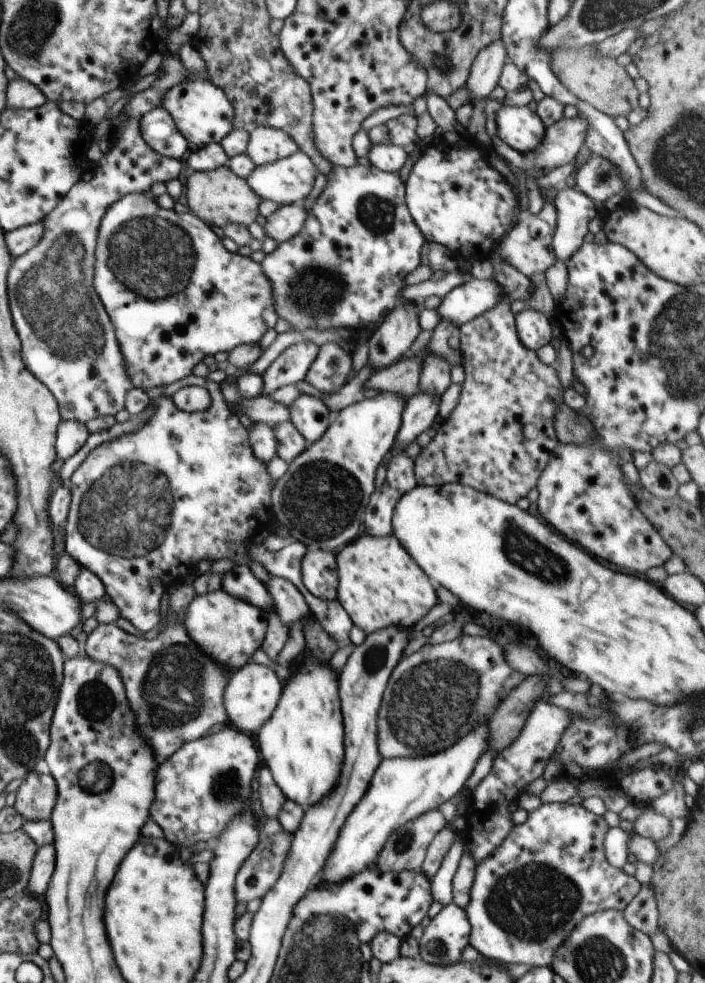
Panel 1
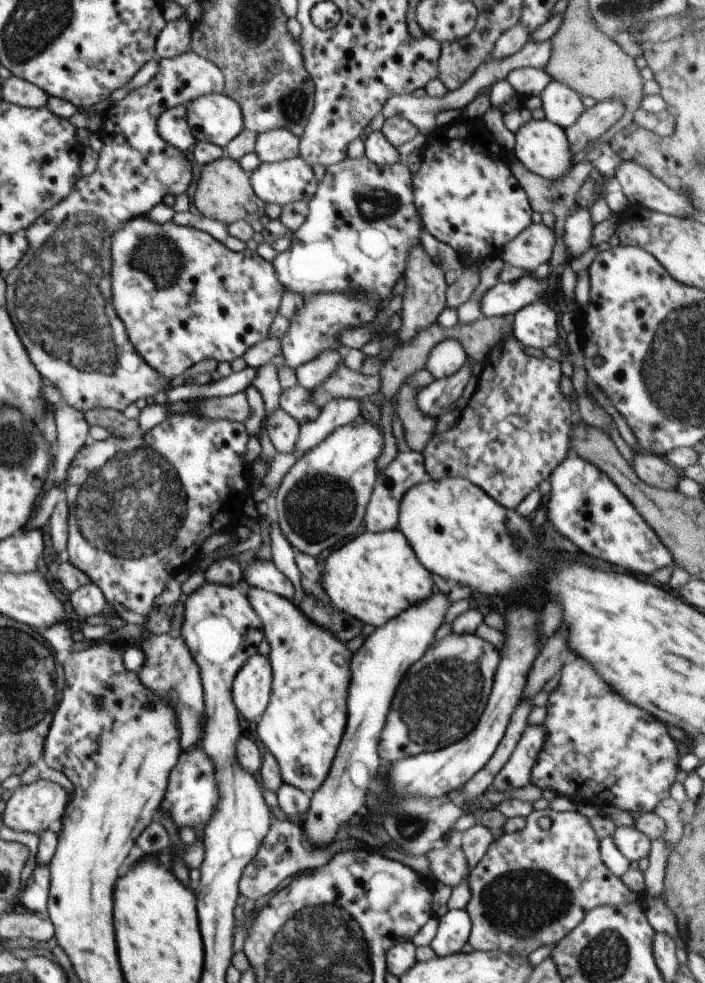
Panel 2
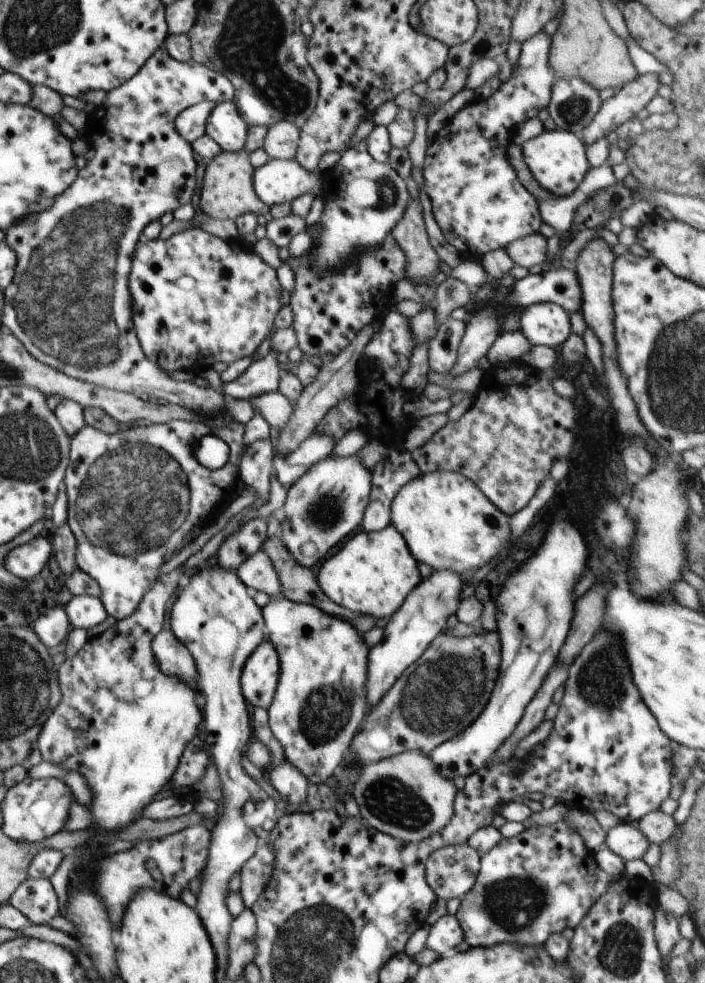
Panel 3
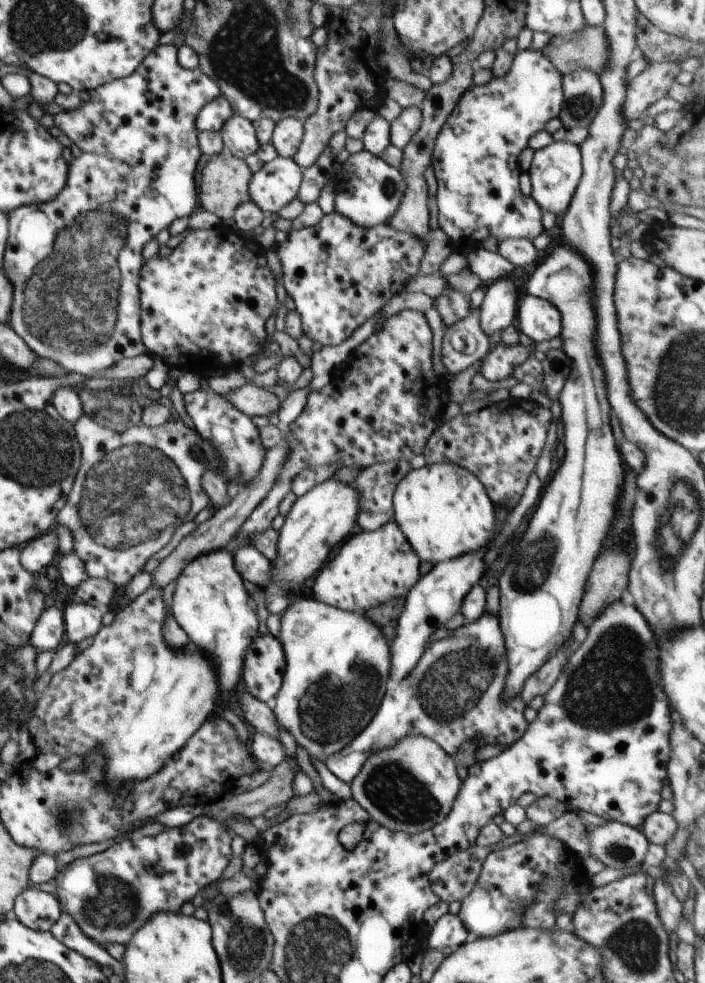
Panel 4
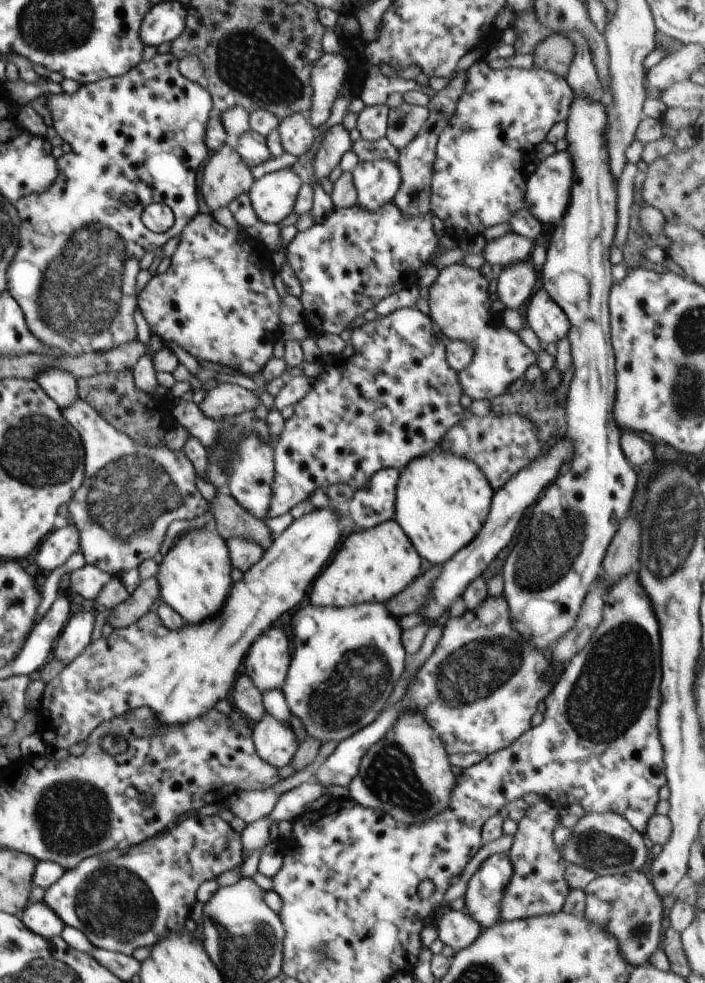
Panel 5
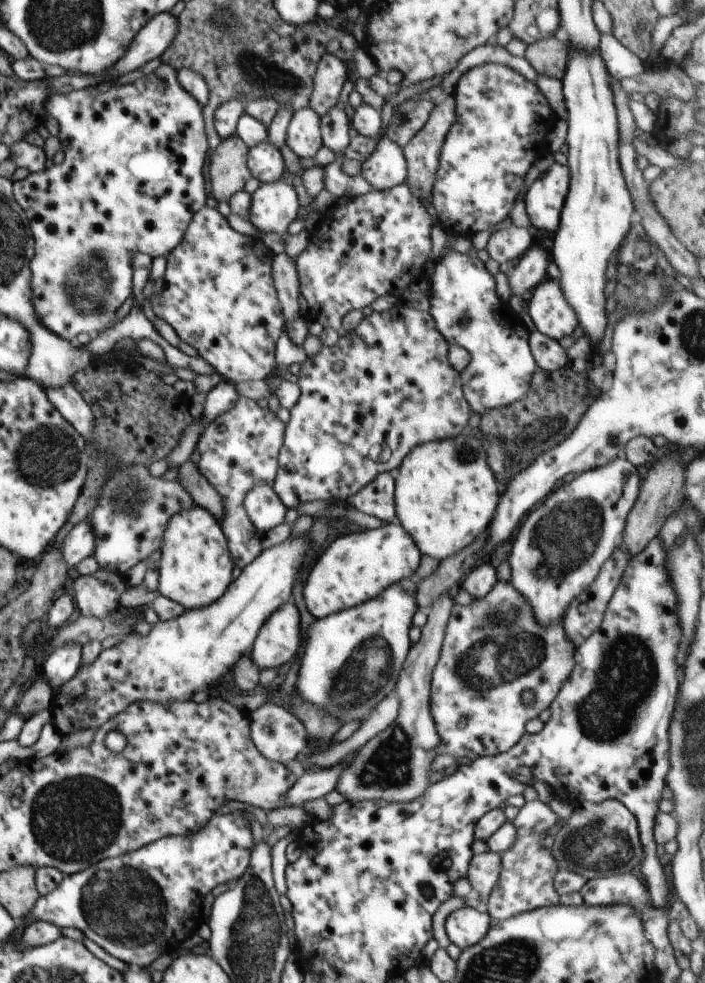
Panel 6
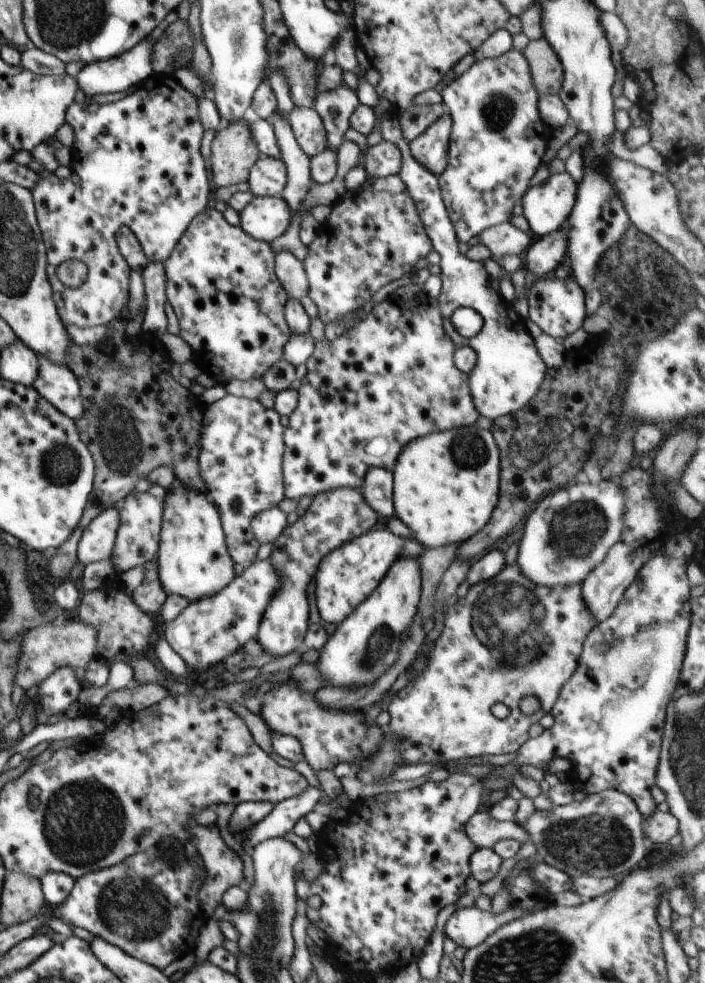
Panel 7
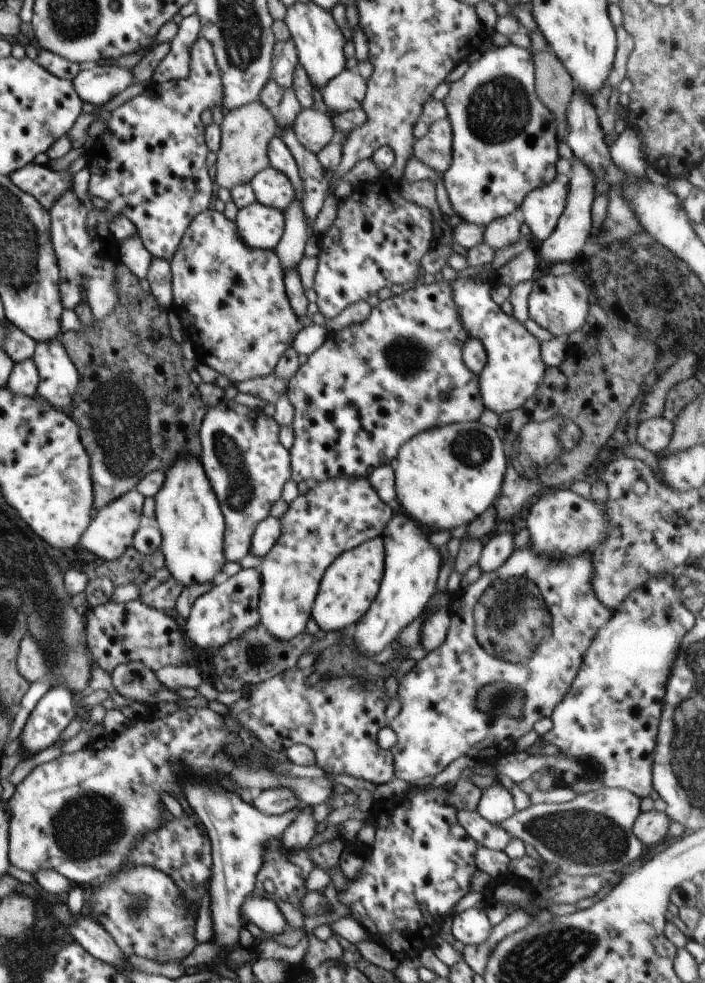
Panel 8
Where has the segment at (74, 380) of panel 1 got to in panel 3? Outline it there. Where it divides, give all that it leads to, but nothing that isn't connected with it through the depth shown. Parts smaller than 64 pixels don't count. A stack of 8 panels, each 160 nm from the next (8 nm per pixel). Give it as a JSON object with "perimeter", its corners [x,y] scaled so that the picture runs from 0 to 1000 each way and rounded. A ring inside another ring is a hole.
{"perimeter":[[[233,45],[216,55],[216,57],[204,64],[204,67],[183,82],[167,87],[162,92],[152,95],[152,99],[138,108],[126,118],[126,125],[122,130],[121,141],[128,151],[133,151],[135,158],[129,163],[123,163],[122,170],[111,174],[108,185],[102,185],[99,191],[78,200],[77,208],[71,214],[60,215],[54,218],[47,218],[43,221],[34,221],[30,225],[14,229],[11,233],[6,234],[9,246],[14,246],[14,250],[23,256],[23,279],[20,279],[20,287],[9,293],[9,303],[6,303],[6,315],[3,315],[3,330],[37,352],[37,356],[52,364],[57,368],[84,376],[85,378],[101,383],[102,385],[136,392],[145,395],[162,396],[166,398],[176,398],[196,403],[197,401],[210,401],[211,405],[224,405],[226,409],[244,410],[265,416],[272,416],[278,420],[285,420],[298,434],[319,434],[330,429],[330,425],[319,420],[319,410],[322,409],[315,398],[308,398],[302,394],[287,394],[278,392],[272,388],[250,389],[243,387],[238,381],[218,368],[207,364],[201,356],[199,347],[196,346],[193,335],[187,323],[186,314],[186,299],[183,298],[183,279],[186,278],[186,271],[189,266],[189,258],[193,254],[193,249],[199,246],[201,235],[206,234],[214,226],[224,225],[235,216],[247,216],[252,211],[265,209],[271,205],[275,197],[275,190],[278,189],[278,171],[281,171],[282,161],[275,155],[274,149],[252,134],[248,129],[250,119],[267,109],[272,107],[298,103],[309,104],[329,103],[332,100],[330,85],[313,75],[298,71],[294,67],[279,64],[275,61],[267,63],[255,63],[244,59],[234,50]]]}

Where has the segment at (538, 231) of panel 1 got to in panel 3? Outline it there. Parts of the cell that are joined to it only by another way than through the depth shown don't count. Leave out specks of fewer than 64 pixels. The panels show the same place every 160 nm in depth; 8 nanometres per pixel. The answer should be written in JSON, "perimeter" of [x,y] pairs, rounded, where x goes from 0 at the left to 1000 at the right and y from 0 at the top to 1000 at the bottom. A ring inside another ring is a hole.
{"perimeter":[[[763,236],[726,245],[715,254],[729,269],[766,275],[776,271],[774,245]]]}

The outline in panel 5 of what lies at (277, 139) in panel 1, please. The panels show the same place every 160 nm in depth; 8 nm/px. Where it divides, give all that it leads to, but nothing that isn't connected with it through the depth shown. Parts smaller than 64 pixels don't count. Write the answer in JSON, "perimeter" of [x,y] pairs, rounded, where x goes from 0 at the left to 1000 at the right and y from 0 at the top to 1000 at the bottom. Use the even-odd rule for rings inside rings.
{"perimeter":[[[417,115],[399,121],[393,128],[404,155],[428,161],[440,153],[445,140],[445,129],[437,117]]]}

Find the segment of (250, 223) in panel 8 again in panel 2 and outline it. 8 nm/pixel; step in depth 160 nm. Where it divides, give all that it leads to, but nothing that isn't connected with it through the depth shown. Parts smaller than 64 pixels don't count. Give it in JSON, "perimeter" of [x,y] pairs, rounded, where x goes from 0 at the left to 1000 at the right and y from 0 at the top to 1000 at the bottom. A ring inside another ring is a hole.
{"perimeter":[[[426,159],[387,166],[369,166],[355,178],[360,195],[377,208],[403,210],[420,204],[437,205],[452,188],[444,170]]]}

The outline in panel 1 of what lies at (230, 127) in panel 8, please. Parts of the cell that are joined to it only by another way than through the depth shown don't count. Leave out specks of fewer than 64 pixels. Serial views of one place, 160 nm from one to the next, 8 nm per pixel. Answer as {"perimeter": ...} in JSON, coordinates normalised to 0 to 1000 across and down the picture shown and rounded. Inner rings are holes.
{"perimeter":[[[323,167],[302,174],[267,174],[260,184],[268,214],[309,236],[326,227],[352,231],[367,218],[367,208],[373,203],[355,191],[348,181],[329,175]]]}

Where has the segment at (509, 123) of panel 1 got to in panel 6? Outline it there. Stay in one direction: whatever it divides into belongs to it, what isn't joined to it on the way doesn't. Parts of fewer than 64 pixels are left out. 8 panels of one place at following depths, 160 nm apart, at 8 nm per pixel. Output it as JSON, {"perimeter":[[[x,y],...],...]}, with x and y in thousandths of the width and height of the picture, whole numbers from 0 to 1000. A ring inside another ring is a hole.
{"perimeter":[[[787,165],[752,189],[743,204],[757,232],[780,238],[791,234],[809,182],[806,170]]]}

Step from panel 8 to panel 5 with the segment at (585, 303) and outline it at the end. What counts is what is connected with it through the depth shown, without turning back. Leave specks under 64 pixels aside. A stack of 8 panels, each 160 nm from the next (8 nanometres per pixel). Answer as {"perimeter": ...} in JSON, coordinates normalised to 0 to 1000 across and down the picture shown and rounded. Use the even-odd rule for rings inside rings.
{"perimeter":[[[766,293],[748,310],[745,330],[755,334],[770,352],[804,342],[809,336],[806,322],[774,294]]]}

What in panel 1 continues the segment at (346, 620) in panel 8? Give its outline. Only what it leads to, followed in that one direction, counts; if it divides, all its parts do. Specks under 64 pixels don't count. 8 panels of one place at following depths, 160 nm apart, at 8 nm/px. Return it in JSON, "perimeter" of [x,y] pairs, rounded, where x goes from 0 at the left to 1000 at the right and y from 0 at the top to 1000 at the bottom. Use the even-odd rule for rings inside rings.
{"perimeter":[[[515,542],[492,552],[475,567],[478,609],[499,633],[519,645],[552,637],[582,641],[623,612],[607,585],[557,543],[532,546]]]}

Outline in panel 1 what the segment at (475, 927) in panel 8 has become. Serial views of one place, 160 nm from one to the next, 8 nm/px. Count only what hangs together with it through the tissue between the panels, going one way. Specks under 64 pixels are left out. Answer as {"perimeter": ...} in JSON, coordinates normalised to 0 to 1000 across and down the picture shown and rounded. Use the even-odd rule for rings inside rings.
{"perimeter":[[[641,918],[618,924],[603,938],[600,951],[593,955],[594,974],[614,982],[643,982],[655,978],[655,966],[665,960],[668,940],[660,925]]]}

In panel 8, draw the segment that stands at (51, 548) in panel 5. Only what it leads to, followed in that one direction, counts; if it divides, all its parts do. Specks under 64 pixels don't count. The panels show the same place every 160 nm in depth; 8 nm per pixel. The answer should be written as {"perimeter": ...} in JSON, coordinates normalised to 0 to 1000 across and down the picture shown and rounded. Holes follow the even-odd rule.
{"perimeter":[[[186,497],[153,515],[133,522],[133,527],[111,551],[119,557],[148,571],[170,568],[182,555],[189,554],[189,546],[206,532],[203,513],[206,506],[193,497]]]}

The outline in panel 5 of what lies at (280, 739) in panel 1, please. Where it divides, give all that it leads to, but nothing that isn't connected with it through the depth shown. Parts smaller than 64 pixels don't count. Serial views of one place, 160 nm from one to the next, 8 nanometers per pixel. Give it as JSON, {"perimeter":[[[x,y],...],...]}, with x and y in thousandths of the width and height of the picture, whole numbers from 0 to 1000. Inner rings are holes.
{"perimeter":[[[513,613],[495,617],[450,617],[437,614],[430,620],[418,620],[416,622],[414,641],[417,641],[417,649],[414,649],[414,670],[407,682],[404,696],[399,702],[409,720],[414,726],[418,726],[428,732],[437,748],[452,751],[457,755],[465,755],[467,753],[482,755],[491,750],[499,749],[504,745],[513,743],[518,739],[528,737],[548,720],[550,709],[555,707],[560,696],[573,686],[576,673],[579,673],[579,665],[573,662],[573,657],[570,656],[570,640],[566,632],[567,629],[562,629],[545,613]]]}

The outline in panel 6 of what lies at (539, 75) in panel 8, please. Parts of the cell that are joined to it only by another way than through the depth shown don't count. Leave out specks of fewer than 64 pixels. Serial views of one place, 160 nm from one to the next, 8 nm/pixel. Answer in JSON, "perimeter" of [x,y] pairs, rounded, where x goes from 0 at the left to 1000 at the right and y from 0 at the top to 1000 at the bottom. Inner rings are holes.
{"perimeter":[[[791,35],[748,46],[743,58],[763,75],[796,82],[804,68],[807,49]]]}

